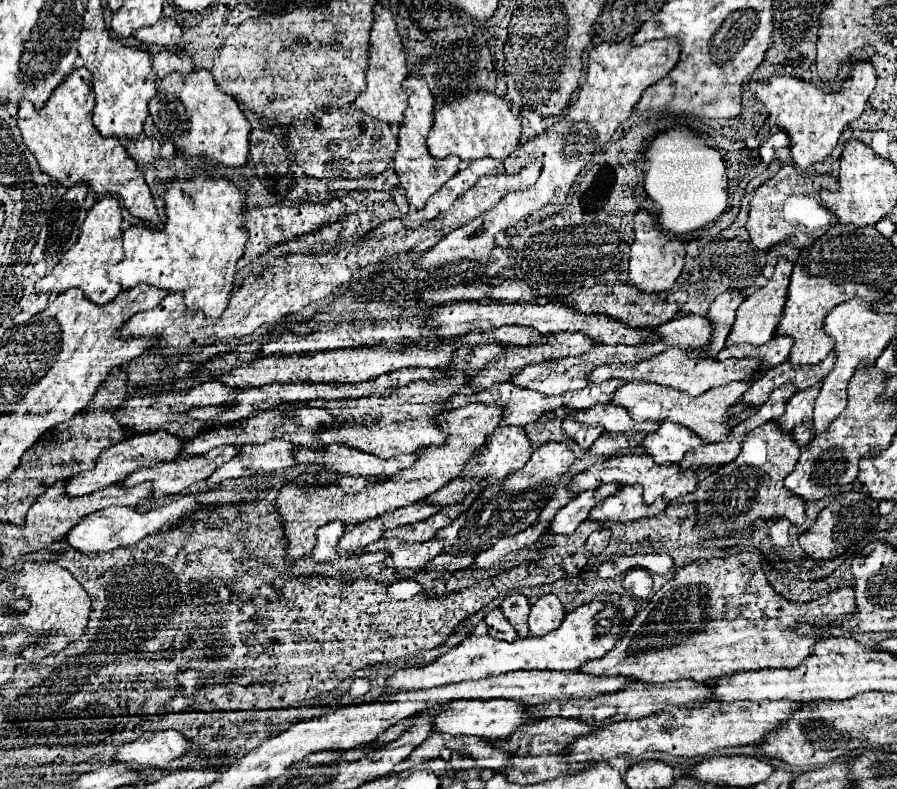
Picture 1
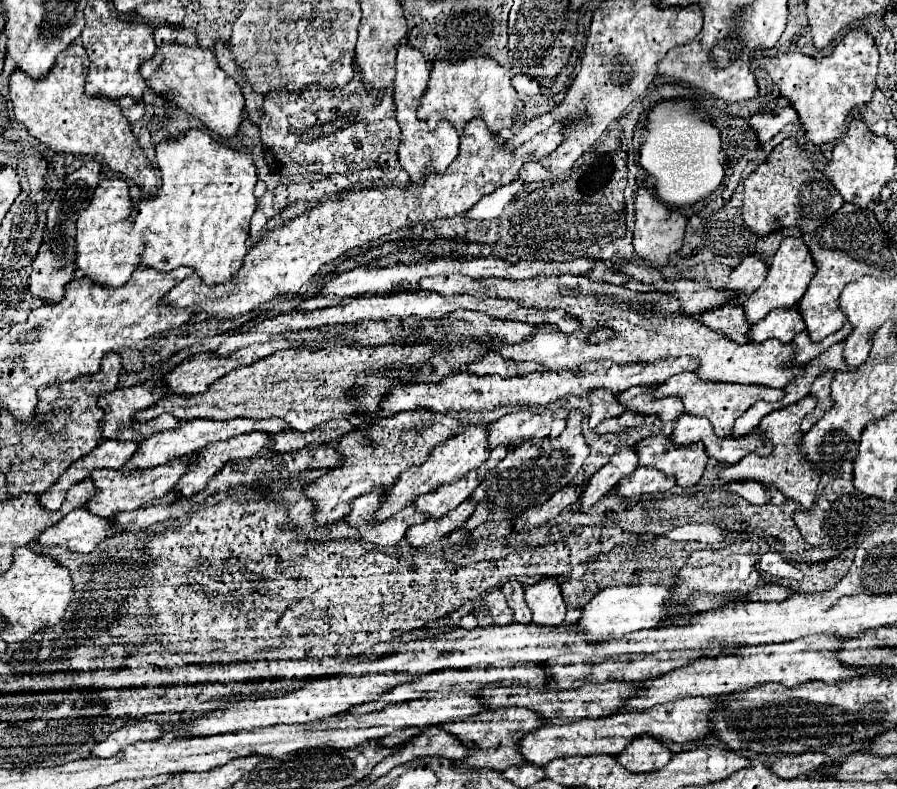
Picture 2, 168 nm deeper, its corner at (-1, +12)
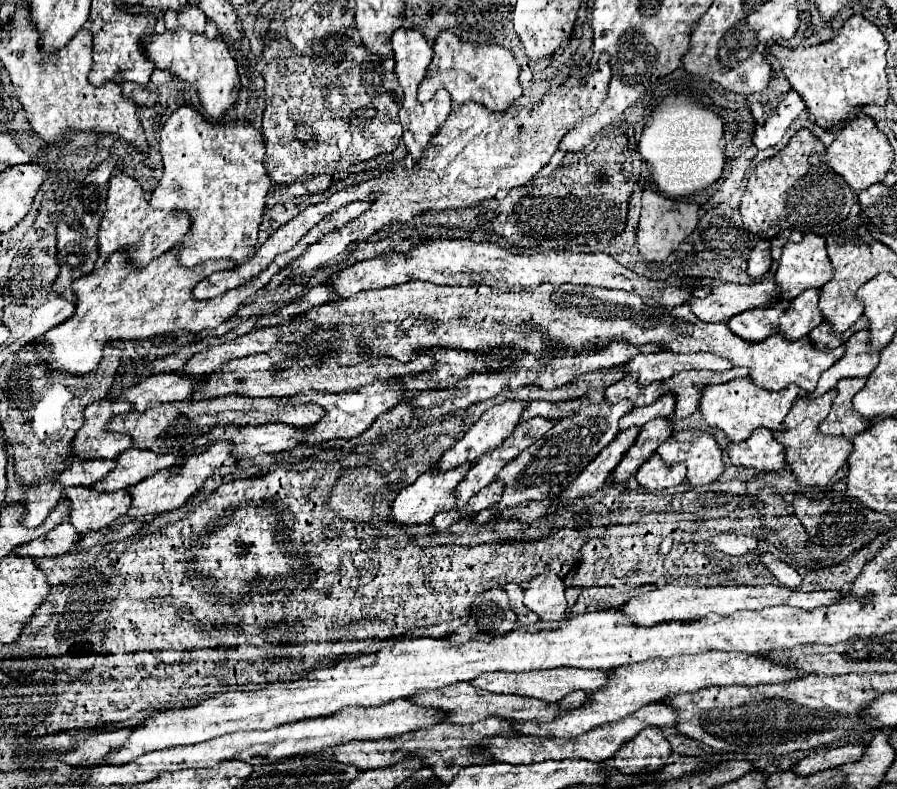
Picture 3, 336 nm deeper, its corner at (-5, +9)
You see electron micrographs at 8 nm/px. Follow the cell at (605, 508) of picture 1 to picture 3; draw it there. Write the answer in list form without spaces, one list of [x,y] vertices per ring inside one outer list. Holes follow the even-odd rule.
[[[653,453],[635,473],[637,481],[641,487],[655,491],[655,489],[665,489],[665,487],[675,487],[685,481],[685,463],[677,463],[673,467],[661,463],[661,459]]]

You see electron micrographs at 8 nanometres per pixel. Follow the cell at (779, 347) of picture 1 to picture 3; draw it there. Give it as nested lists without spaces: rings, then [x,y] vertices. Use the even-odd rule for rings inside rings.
[[[809,289],[803,291],[801,295],[797,295],[791,303],[789,309],[781,315],[781,325],[779,325],[779,333],[785,335],[787,339],[801,339],[805,335],[809,335],[809,331],[813,331],[817,325],[821,325],[825,321],[825,317],[821,315],[817,303],[819,303],[819,293],[821,289]]]

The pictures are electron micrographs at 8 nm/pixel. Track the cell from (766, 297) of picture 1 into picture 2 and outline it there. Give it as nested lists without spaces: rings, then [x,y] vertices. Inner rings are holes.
[[[783,238],[777,254],[773,256],[771,260],[771,266],[767,270],[767,278],[765,282],[749,296],[749,300],[743,304],[745,308],[745,316],[749,320],[749,324],[757,324],[759,320],[763,320],[771,310],[779,310],[779,308],[791,308],[795,306],[801,296],[805,294],[805,288],[809,286],[813,274],[817,272],[815,264],[813,264],[813,258],[807,250],[807,244],[799,238]]]

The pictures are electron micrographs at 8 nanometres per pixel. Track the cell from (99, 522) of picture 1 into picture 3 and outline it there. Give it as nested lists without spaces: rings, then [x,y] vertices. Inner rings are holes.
[[[61,523],[57,527],[53,527],[45,537],[29,541],[25,545],[19,545],[13,553],[19,557],[57,557],[63,553],[69,553],[77,547],[79,535],[75,533],[73,527],[69,527],[69,523]]]

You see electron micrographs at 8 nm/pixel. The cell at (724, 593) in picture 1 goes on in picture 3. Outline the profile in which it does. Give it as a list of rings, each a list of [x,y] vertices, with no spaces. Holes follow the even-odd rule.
[[[559,667],[559,669],[543,669],[543,671],[527,671],[527,673],[485,673],[479,675],[477,679],[471,679],[475,687],[493,691],[493,693],[513,693],[513,695],[523,695],[523,697],[535,697],[545,703],[557,703],[565,695],[573,691],[597,691],[605,681],[607,673],[605,671],[593,671],[593,669],[573,669],[573,667]]]

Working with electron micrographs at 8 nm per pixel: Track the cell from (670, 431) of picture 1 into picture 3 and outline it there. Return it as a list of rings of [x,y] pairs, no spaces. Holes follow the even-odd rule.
[[[757,429],[747,441],[731,443],[727,455],[733,465],[759,471],[779,471],[785,465],[785,447],[781,447],[769,429]]]

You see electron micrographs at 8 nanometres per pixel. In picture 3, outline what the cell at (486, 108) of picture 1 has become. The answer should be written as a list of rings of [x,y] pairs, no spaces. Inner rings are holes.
[[[445,29],[437,35],[433,45],[433,59],[427,67],[427,75],[419,85],[419,99],[429,101],[439,87],[451,93],[453,103],[461,105],[469,99],[483,103],[491,111],[505,111],[521,95],[521,85],[517,81],[519,65],[511,49],[503,45],[477,45],[461,41],[453,31]]]

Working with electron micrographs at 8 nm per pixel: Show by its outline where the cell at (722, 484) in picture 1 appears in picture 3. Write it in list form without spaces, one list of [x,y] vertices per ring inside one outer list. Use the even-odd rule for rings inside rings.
[[[837,389],[827,391],[825,395],[821,395],[819,399],[809,399],[809,397],[799,397],[791,411],[787,413],[785,425],[789,427],[785,433],[781,431],[773,431],[773,436],[781,444],[785,445],[785,459],[787,465],[793,469],[795,477],[799,479],[801,485],[827,485],[831,481],[831,477],[845,465],[853,445],[849,439],[845,437],[831,437],[831,435],[821,435],[819,433],[819,423],[825,421],[825,417],[829,415],[831,403],[837,395]]]

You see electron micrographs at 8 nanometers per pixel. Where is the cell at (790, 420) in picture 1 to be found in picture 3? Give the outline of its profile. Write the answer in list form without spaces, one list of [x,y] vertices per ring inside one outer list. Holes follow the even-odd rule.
[[[855,377],[855,379],[841,379],[837,383],[837,397],[831,405],[829,417],[819,425],[819,431],[825,435],[843,435],[843,437],[853,437],[861,431],[865,431],[873,419],[865,419],[857,415],[853,409],[853,395],[865,387],[865,377]]]

